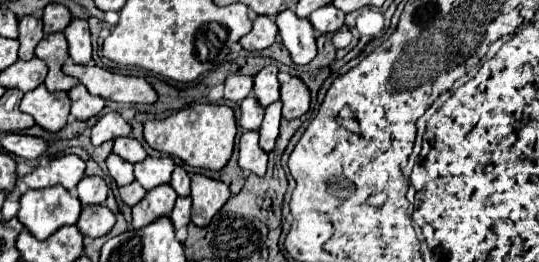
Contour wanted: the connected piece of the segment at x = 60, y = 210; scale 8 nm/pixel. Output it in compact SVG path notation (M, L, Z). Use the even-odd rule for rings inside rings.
M59 184L43 190L27 190L19 206L17 220L39 240L45 240L65 224L75 224L81 214L79 200Z

